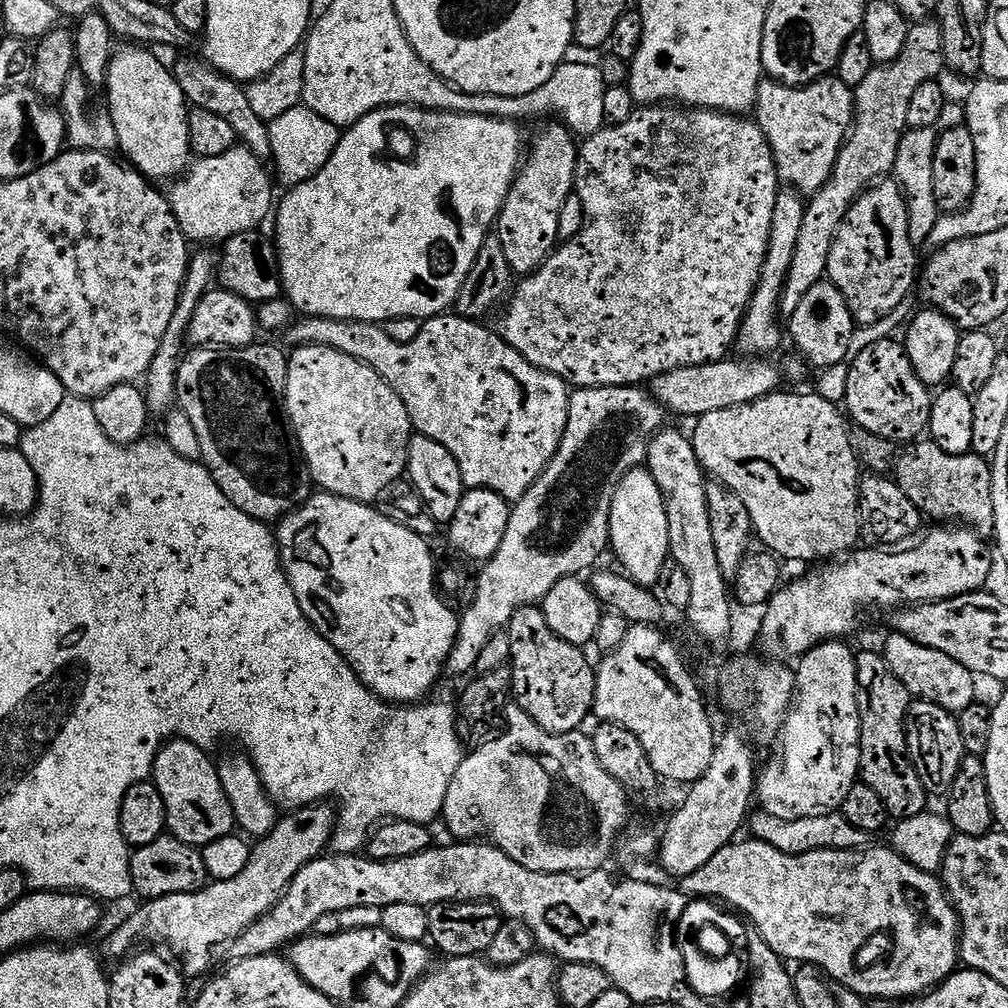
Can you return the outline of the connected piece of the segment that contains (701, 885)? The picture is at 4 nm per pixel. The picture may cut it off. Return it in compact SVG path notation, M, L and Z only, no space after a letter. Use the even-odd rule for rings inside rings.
M744 839L718 850L718 854L714 854L714 858L710 858L710 862L696 872L696 892L700 896L725 900L729 905L724 904L729 909L735 910L741 917L749 916L752 919L751 927L759 932L770 950L774 950L785 961L801 960L801 965L819 970L825 977L843 984L863 998L876 997L891 1002L923 996L957 971L960 960L960 918L948 899L943 883L933 873L920 871L888 846L814 850L810 854L795 856L774 850L774 846L761 840ZM883 928L892 931L896 949L889 954L885 964L874 964L856 972L856 952Z

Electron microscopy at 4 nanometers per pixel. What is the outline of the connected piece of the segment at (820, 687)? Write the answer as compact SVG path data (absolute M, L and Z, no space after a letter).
M843 639L826 640L799 657L797 664L800 665L795 665L794 668L796 686L792 705L784 715L784 725L775 733L776 745L772 748L768 765L759 769L754 793L763 811L783 820L841 811L846 796L858 783L860 775L860 715L854 648Z

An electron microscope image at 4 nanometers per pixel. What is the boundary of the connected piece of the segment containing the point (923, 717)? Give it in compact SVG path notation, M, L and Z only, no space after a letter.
M916 700L908 710L906 731L908 754L925 792L934 798L943 797L954 786L954 778L958 778L958 770L966 755L962 746L962 730L958 730L956 716L928 700Z

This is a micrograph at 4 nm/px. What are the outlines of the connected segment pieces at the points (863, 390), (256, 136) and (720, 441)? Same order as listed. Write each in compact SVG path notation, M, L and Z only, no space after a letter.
M899 339L879 340L874 346L866 346L847 368L844 400L848 403L847 415L856 419L853 420L855 427L865 428L870 434L878 434L883 440L893 442L912 442L928 432L934 396L928 385L914 374L914 366L910 366L910 358Z
M184 60L174 68L176 81L184 91L185 101L192 108L210 110L210 114L218 114L220 118L226 118L226 122L234 126L236 139L243 147L250 149L259 160L271 161L269 121L258 118L258 114L254 114L254 109L250 106L250 98L246 98L244 88L237 81L231 80L229 76L223 76L207 63L197 60Z
M777 390L772 395L762 397L761 400L750 401L748 404L744 405L734 405L730 406L728 409L718 409L714 410L713 413L707 413L705 416L699 417L695 421L696 429L693 432L690 432L690 439L692 441L692 445L694 446L694 454L698 454L698 462L704 467L705 473L713 481L725 484L726 487L729 488L731 492L734 494L738 494L738 498L742 498L742 506L746 506L746 510L750 514L750 522L752 523L753 533L758 537L758 540L761 540L763 547L767 549L767 551L775 554L777 557L783 558L785 561L788 560L816 560L812 562L824 562L829 558L840 558L845 554L851 553L853 549L857 547L856 540L859 541L861 539L860 534L860 482L862 479L862 465L859 460L856 459L856 455L854 454L854 450L850 446L850 438L848 437L849 425L847 423L844 424L845 417L842 415L840 417L840 412L835 408L834 405L831 404L830 401L827 400L824 396L803 396L800 392L784 392L785 390Z

